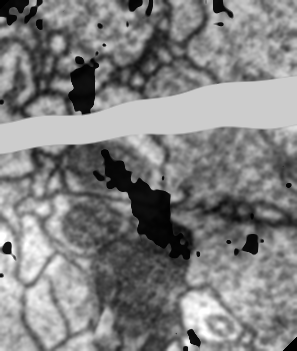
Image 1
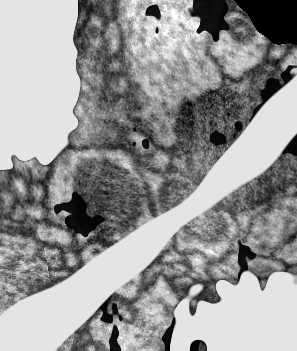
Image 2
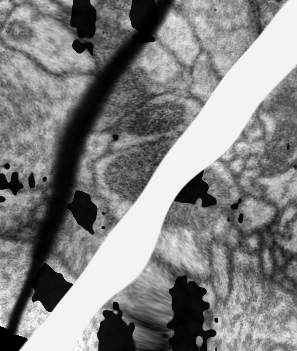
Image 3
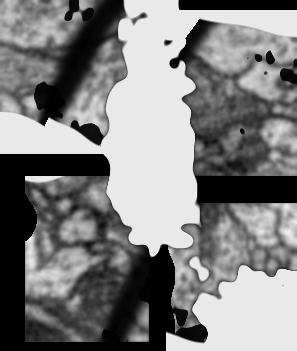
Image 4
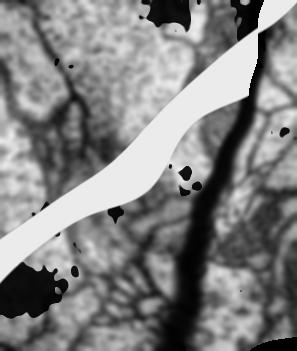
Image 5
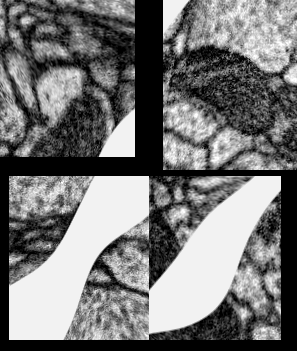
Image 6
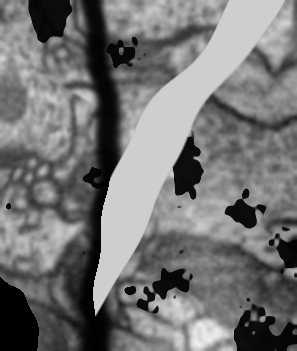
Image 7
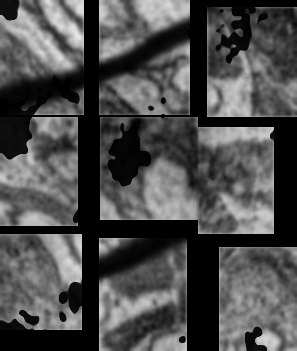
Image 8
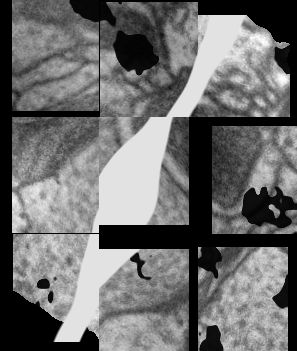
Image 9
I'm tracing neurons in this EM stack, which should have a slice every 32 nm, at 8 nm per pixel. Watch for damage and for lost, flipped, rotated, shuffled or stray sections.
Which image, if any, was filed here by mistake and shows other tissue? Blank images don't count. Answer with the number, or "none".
8

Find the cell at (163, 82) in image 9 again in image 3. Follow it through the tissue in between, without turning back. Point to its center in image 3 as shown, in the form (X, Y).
(253, 169)

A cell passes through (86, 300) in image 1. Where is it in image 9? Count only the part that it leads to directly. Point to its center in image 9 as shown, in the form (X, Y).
(40, 96)

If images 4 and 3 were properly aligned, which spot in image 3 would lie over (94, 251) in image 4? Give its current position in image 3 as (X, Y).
(260, 189)

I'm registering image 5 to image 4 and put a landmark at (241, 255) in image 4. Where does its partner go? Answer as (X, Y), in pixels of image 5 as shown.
(119, 329)

